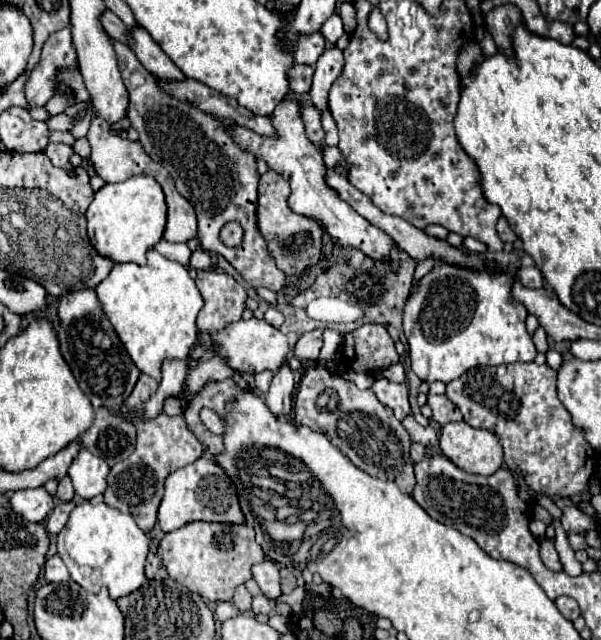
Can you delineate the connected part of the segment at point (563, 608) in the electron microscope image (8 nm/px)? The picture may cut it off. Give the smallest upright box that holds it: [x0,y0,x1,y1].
[555,595,579,621]

